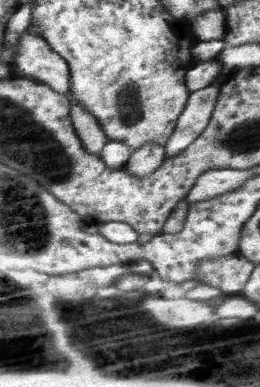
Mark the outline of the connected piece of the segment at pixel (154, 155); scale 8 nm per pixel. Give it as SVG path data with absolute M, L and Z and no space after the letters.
M150 142L132 151L132 155L128 158L124 168L131 177L149 177L160 167L165 158L164 145L158 144L158 142Z

